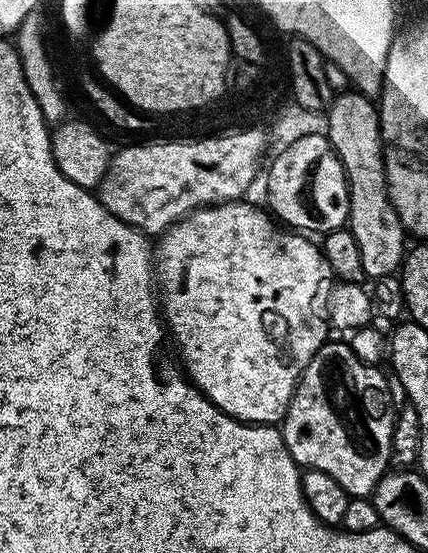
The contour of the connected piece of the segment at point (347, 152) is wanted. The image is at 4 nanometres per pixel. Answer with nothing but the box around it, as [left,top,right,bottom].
[326,90,406,277]

